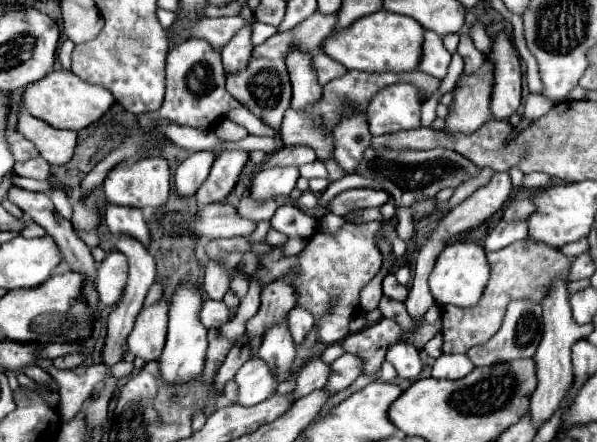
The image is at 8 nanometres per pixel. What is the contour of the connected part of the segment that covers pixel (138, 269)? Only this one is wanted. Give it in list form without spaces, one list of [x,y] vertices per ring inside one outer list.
[[[121,235],[115,245],[117,245],[117,251],[125,253],[127,259],[129,259],[129,277],[127,277],[127,285],[123,289],[123,295],[121,295],[119,303],[115,305],[115,309],[109,313],[109,319],[107,319],[107,337],[105,337],[105,345],[103,345],[103,353],[101,353],[101,363],[105,367],[111,367],[111,365],[115,365],[123,359],[123,351],[125,351],[129,331],[133,329],[133,323],[135,323],[135,319],[137,319],[137,315],[143,307],[145,295],[147,295],[151,283],[155,281],[155,261],[149,255],[149,251],[137,239]]]

